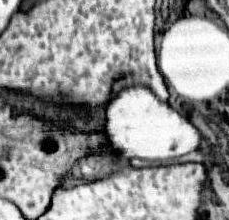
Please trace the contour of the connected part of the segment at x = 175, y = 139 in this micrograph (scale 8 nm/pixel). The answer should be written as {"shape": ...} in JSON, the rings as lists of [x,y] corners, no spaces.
{"shape":[[[129,87],[123,89],[107,107],[107,123],[105,123],[105,135],[109,147],[125,159],[145,159],[145,161],[163,161],[163,159],[175,159],[185,153],[197,151],[201,135],[199,131],[189,123],[187,117],[177,113],[171,105],[165,105],[157,101],[157,97],[141,87]]]}

